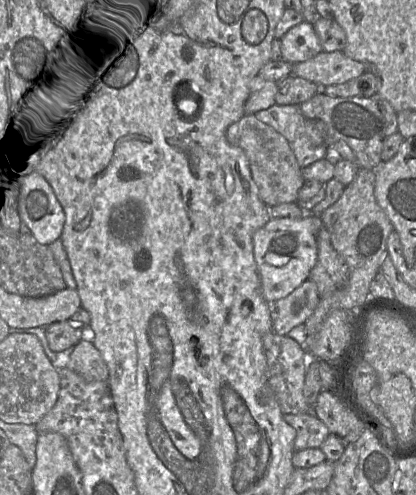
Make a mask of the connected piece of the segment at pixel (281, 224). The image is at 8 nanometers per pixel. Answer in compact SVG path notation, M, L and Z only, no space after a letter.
M319 215L271 218L253 234L253 253L261 281L261 294L274 302L290 294L309 277L318 257L317 234L325 227Z

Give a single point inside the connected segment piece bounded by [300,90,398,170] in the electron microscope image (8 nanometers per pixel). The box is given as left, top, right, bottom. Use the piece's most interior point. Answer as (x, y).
(364, 123)

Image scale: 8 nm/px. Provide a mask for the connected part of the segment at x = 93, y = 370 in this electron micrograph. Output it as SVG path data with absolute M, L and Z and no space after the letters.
M83 336L75 346L67 350L70 350L67 368L88 382L102 381L108 384L108 368L93 342Z

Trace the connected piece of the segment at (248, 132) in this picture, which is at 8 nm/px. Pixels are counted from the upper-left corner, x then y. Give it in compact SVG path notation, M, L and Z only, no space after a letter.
M244 114L240 120L228 126L228 142L244 150L261 200L268 207L285 202L296 202L298 191L305 180L297 159L287 139L270 125L261 122L254 114Z

